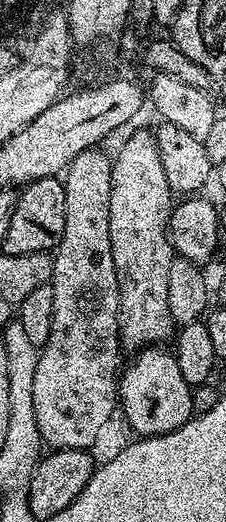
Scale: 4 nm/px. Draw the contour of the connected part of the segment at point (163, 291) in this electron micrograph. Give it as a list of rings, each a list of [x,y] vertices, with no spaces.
[[[153,130],[134,131],[119,145],[118,152],[112,155],[110,180],[112,193],[108,205],[108,233],[112,237],[112,261],[118,274],[118,338],[125,350],[127,347],[130,353],[134,353],[143,347],[165,344],[165,339],[169,340],[176,331],[172,313],[168,313],[168,269],[172,269],[172,261],[176,258],[168,234],[172,192],[168,177],[164,177],[164,165],[160,165]]]

